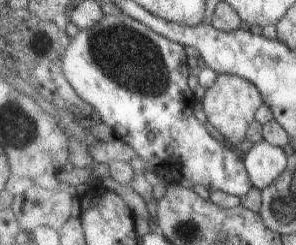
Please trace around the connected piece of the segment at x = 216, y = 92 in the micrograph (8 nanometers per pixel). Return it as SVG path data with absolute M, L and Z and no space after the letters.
M221 73L219 82L207 90L203 101L208 120L236 147L249 139L251 126L258 120L258 112L265 103L266 96L263 96L257 84L244 76L231 73Z

